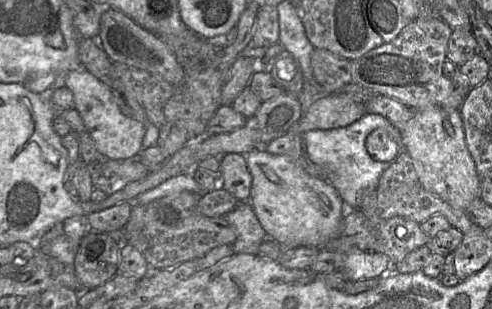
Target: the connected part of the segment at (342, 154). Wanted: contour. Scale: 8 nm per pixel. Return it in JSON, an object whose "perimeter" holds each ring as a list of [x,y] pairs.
{"perimeter":[[[365,113],[350,125],[333,129],[312,129],[303,134],[304,156],[307,161],[323,170],[323,180],[329,182],[339,193],[345,207],[355,209],[363,199],[375,191],[382,173],[389,162],[379,162],[371,158],[365,147],[367,136],[375,129],[382,128],[399,145],[399,153],[405,151],[402,133],[382,115]]]}

